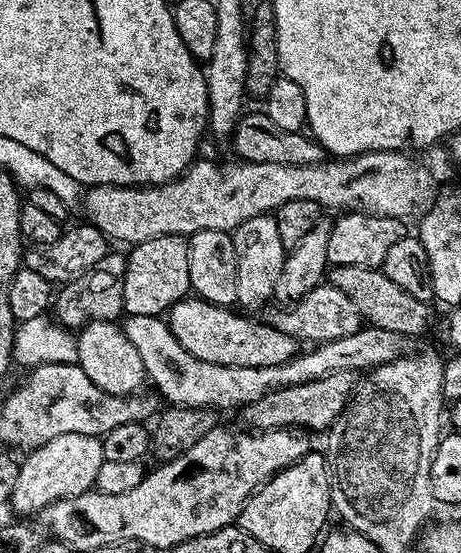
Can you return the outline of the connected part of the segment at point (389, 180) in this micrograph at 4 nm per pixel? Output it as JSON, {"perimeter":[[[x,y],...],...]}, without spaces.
{"perimeter":[[[365,151],[361,155],[350,155],[348,157],[329,157],[320,163],[312,163],[311,165],[275,165],[274,163],[247,163],[244,161],[232,161],[233,163],[225,163],[220,167],[217,163],[212,163],[204,157],[198,158],[190,163],[188,169],[183,175],[177,176],[176,179],[160,183],[154,187],[116,187],[115,185],[99,185],[98,187],[90,187],[84,192],[83,212],[84,218],[92,223],[94,227],[98,227],[105,234],[105,238],[110,241],[125,243],[124,245],[132,245],[134,243],[142,243],[143,241],[151,241],[155,237],[163,237],[164,235],[183,235],[190,236],[199,233],[203,229],[215,229],[216,231],[227,231],[232,233],[239,225],[243,225],[243,221],[247,221],[256,215],[268,215],[276,212],[279,205],[287,205],[287,201],[315,201],[322,209],[333,210],[333,213],[344,213],[346,211],[366,211],[369,215],[379,215],[381,217],[395,217],[402,221],[409,221],[409,218],[420,217],[433,206],[439,194],[439,186],[437,187],[437,179],[424,167],[421,163],[416,163],[412,159],[412,154],[404,151]]]}

